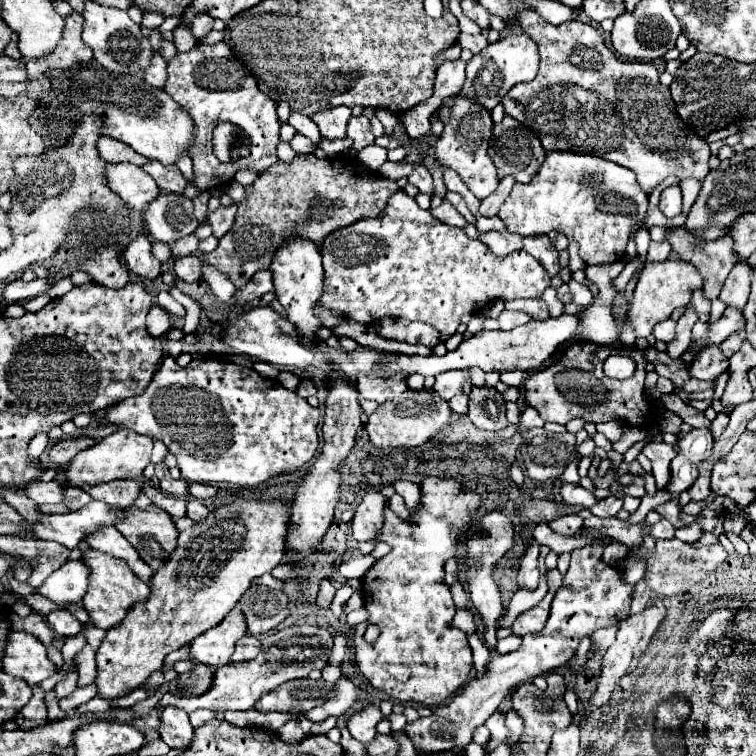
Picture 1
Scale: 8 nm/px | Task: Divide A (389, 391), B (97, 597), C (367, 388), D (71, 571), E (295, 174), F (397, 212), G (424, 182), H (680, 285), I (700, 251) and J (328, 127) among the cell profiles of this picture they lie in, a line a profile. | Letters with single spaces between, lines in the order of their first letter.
A C
B
D
E
F
G
H
I
J

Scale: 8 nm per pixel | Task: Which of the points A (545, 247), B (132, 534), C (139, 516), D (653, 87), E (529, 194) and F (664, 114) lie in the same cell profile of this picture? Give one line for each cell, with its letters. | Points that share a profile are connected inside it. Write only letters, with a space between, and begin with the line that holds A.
A
B C
D F
E

